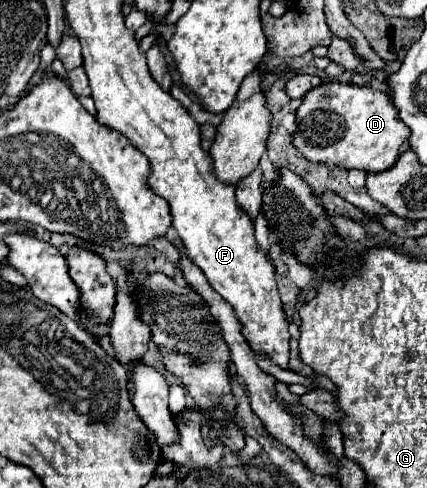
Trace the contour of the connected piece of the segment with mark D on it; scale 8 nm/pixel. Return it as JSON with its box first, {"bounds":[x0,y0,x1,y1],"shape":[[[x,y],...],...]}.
{"bounds":[293,83,407,173],"shape":[[[323,83],[303,99],[301,107],[297,109],[297,127],[299,131],[293,135],[293,145],[313,163],[329,163],[335,167],[345,169],[363,169],[367,173],[387,171],[395,165],[399,157],[401,145],[407,141],[407,127],[399,121],[397,109],[387,101],[387,93],[371,87],[357,87],[357,85],[341,85],[341,83]]]}

